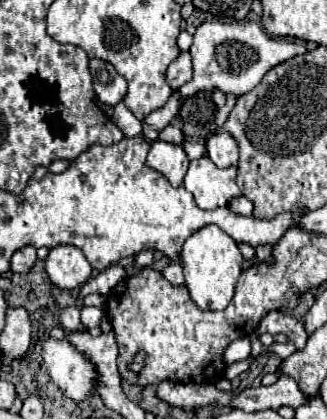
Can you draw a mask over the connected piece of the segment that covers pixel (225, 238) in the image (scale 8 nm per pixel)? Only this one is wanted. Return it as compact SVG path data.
M206 225L206 229L200 229L184 243L180 263L184 269L186 287L190 291L192 301L202 311L224 311L234 297L234 289L244 263L244 257L238 251L236 241L216 225Z

